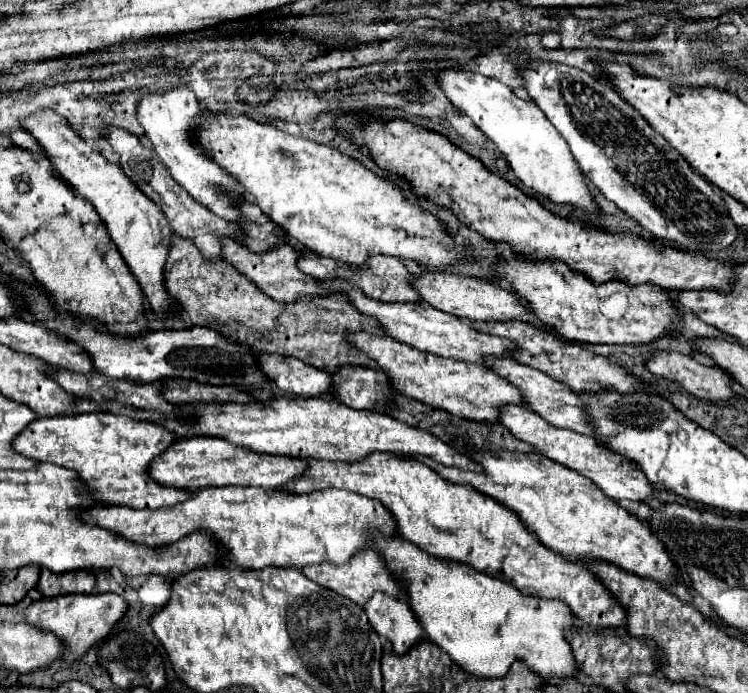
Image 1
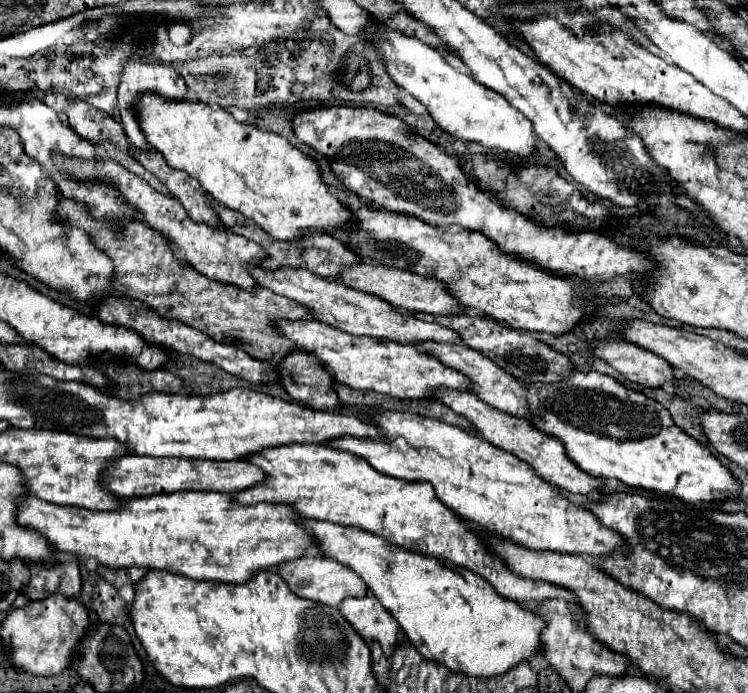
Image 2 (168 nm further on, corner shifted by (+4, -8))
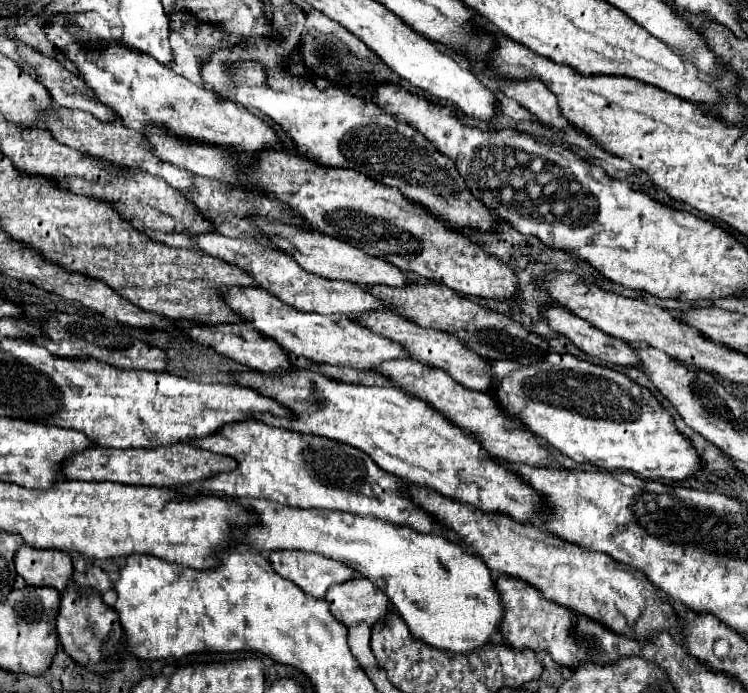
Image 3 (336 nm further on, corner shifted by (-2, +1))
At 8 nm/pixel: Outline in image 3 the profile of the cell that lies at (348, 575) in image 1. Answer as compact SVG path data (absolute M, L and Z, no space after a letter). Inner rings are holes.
M277 550L269 554L269 562L279 576L295 582L313 598L323 598L331 584L341 584L353 578L353 570L345 564L313 552Z

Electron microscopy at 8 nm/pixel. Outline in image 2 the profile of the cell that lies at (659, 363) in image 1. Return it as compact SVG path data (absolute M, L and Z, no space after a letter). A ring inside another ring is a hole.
M603 341L597 343L593 353L607 361L613 369L623 373L629 381L649 389L657 389L675 377L675 369L659 355L645 351L627 341Z

